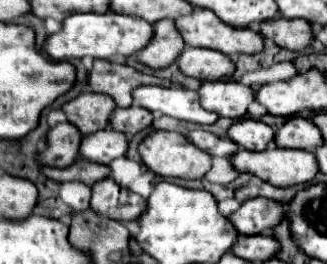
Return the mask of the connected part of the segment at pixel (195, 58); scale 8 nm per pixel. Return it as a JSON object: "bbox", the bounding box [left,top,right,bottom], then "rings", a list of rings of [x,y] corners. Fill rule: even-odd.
{"bbox":[177,46,233,80],"rings":[[[185,46],[181,56],[177,58],[177,64],[185,76],[207,80],[209,76],[225,78],[229,76],[233,68],[233,60],[221,52],[213,52],[209,48],[191,48]]]}

